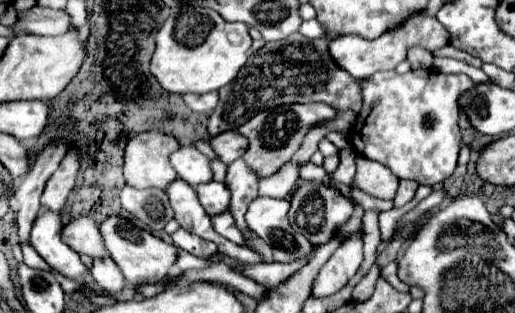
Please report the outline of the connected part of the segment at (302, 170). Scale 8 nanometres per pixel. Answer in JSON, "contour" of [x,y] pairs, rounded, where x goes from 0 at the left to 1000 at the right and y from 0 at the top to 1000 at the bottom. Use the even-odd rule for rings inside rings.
{"contour":[[[604,514],[584,521],[584,534],[581,534],[581,572],[592,572],[592,578],[616,578],[616,585],[627,578],[631,591],[639,591],[631,540],[627,540],[623,527],[608,527]]]}

